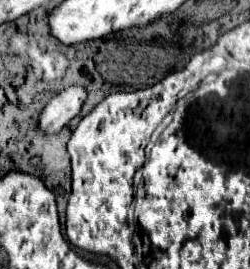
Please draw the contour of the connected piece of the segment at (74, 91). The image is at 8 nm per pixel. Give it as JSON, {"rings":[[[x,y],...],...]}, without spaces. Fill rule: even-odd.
{"rings":[[[69,87],[55,95],[39,115],[39,131],[51,135],[61,131],[81,109],[87,93],[81,87]]]}

